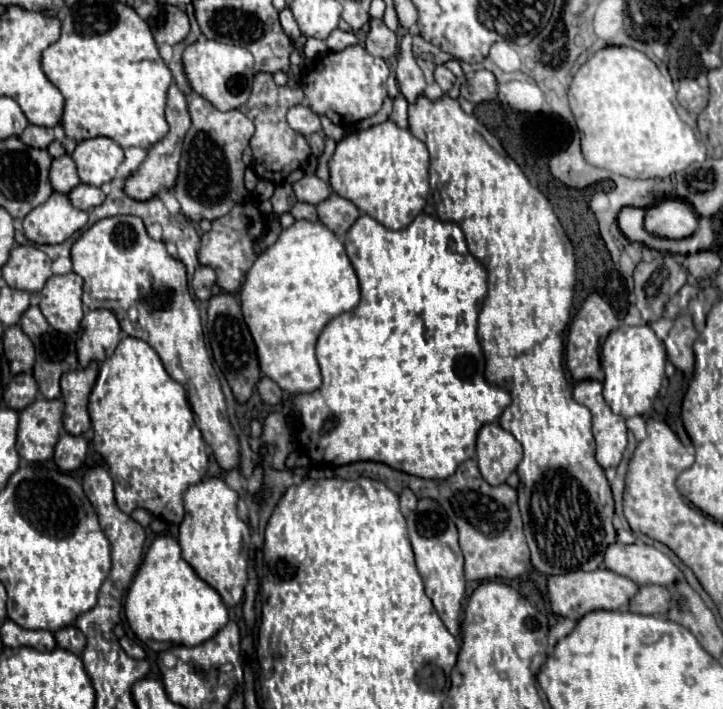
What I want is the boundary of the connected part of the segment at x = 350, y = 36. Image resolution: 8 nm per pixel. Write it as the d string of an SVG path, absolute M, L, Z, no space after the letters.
M341 30L331 32L331 36L325 40L329 50L333 50L333 52L341 52L341 50L345 50L349 46L355 46L357 42L359 40L357 40L357 36L353 32L341 32Z

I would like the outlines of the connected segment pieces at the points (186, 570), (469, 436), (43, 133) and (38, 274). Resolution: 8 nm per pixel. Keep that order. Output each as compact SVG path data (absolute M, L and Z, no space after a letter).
M157 536L149 546L137 576L125 598L125 616L141 642L173 642L195 646L209 640L229 620L229 612L219 592L211 588L183 560L181 548L171 536Z
M361 214L359 220L349 228L345 236L345 250L347 256L357 272L359 286L361 286L361 302L351 312L345 312L337 318L333 318L321 332L317 340L317 360L323 372L323 386L309 394L295 396L295 408L301 414L303 424L303 436L305 440L311 440L311 460L317 466L343 466L351 462L371 460L371 462L383 462L395 470L419 476L419 478L447 478L455 468L469 458L475 458L475 438L483 424L499 420L503 410L511 404L511 396L505 388L493 386L485 380L485 356L481 350L481 344L477 340L477 316L483 306L485 294L487 294L487 270L485 266L467 250L465 236L461 228L455 222L441 222L437 218L431 218L427 214L419 214L409 226L403 230L389 230L383 224L379 224L375 218Z
M29 124L23 134L19 136L27 146L33 146L33 148L47 148L47 144L51 144L51 140L55 138L53 136L53 128L45 128L45 126L35 126L35 124Z
M33 246L13 248L7 264L3 266L5 282L17 290L39 292L51 276L51 258Z

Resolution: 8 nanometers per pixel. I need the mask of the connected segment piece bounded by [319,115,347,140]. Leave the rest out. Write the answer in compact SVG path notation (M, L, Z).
M321 115L319 118L320 121L323 122L323 132L325 132L325 136L329 136L329 138L333 138L333 140L341 140L341 138L347 134L345 128L333 124L331 120L327 120L327 116Z

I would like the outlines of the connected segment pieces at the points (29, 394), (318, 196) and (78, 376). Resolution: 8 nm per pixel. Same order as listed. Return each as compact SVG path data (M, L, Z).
M17 374L7 386L7 392L3 394L3 400L13 410L23 410L27 404L31 404L37 398L37 382L33 374Z
M315 174L303 176L299 182L295 182L293 192L295 192L299 202L307 202L307 204L313 204L313 206L323 202L331 194L329 186L323 180L319 180Z
M93 361L83 370L73 370L61 376L61 392L65 402L63 426L69 434L78 436L91 428L87 400L97 380L98 372L99 365Z

